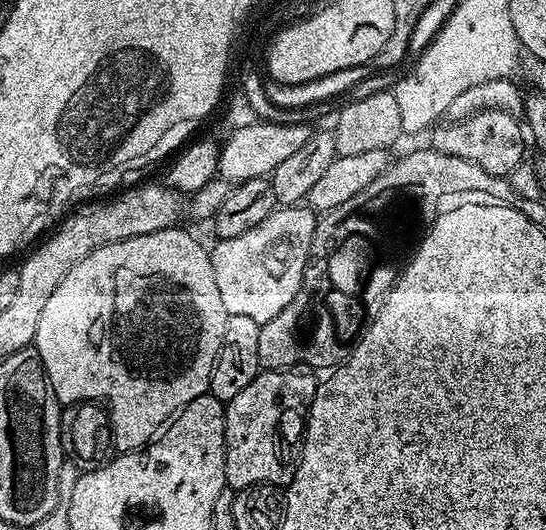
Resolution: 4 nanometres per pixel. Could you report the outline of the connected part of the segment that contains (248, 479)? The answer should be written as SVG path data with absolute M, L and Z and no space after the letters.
M260 371L236 399L225 402L226 407L226 462L224 463L224 475L229 488L237 491L247 489L253 485L264 485L264 478L274 477L274 424L278 418L278 381L283 374L278 371Z

